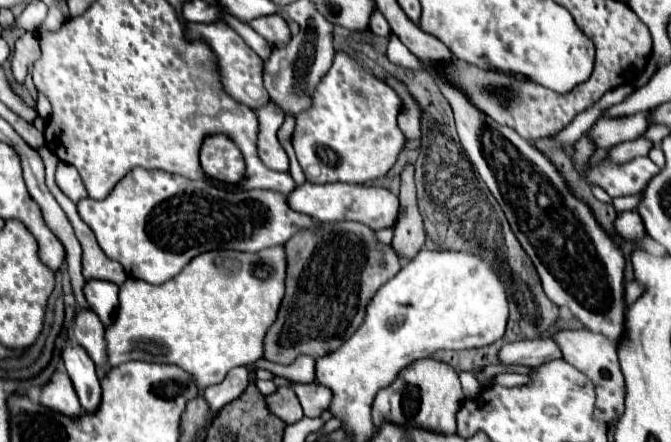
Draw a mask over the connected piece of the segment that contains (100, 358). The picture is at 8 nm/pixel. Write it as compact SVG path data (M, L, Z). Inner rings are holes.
M82 307L76 309L76 317L74 317L74 327L72 333L76 337L76 341L88 351L88 355L94 359L94 363L106 371L106 343L104 343L104 325L98 319L98 315L94 315L94 311L86 309L82 311Z

